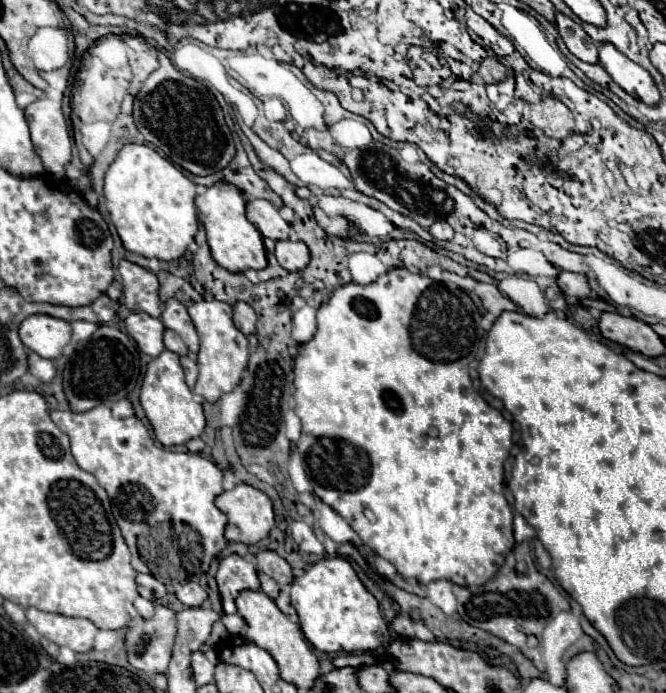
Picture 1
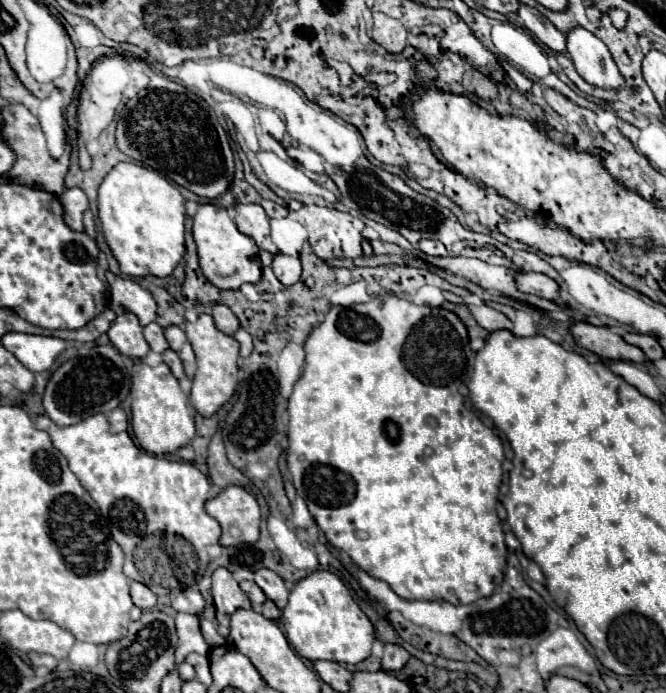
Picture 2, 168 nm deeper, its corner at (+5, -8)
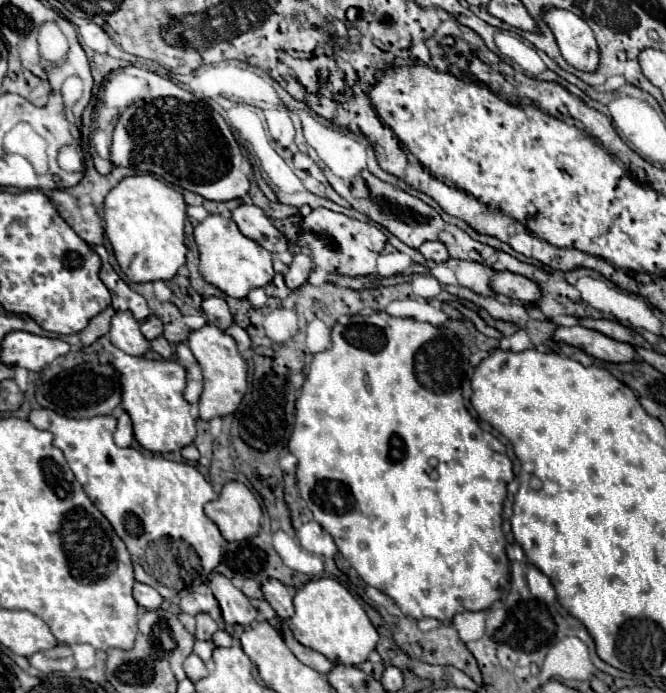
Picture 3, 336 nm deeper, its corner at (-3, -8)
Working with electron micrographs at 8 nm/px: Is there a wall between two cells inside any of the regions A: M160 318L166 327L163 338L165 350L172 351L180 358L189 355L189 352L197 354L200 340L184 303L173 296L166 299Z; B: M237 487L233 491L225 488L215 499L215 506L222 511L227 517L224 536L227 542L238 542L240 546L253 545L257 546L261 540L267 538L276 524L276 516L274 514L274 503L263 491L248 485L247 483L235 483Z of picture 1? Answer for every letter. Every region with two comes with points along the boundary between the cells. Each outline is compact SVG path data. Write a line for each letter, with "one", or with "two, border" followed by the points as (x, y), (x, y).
A: two, border (166, 328), (174, 330), (190, 351)
B: one

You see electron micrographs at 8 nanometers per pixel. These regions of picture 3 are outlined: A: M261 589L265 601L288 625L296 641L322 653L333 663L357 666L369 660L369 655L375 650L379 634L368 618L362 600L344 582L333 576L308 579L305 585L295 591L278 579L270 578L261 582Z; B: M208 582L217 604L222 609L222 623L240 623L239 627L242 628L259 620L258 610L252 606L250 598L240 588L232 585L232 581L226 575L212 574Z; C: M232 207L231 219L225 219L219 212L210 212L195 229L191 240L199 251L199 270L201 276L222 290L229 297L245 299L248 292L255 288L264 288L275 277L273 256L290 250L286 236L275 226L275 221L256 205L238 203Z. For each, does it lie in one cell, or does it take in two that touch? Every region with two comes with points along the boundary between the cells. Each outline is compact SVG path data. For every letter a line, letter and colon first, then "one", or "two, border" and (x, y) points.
A: two, border (294, 591), (292, 594), (294, 611), (292, 616), (284, 621)
B: one
C: two, border (231, 217), (246, 236), (255, 240), (273, 255)

